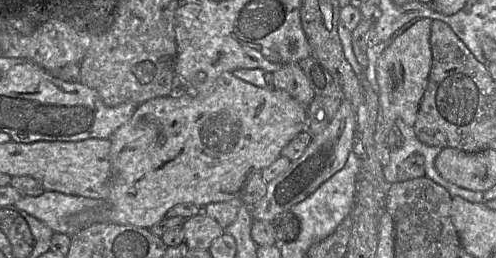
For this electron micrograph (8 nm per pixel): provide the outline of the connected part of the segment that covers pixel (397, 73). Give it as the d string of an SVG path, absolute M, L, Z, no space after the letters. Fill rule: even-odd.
M420 18L398 36L377 59L376 79L379 87L379 106L387 122L385 125L388 127L393 127L392 124L397 119L403 120L408 126L414 127L415 125L432 63L431 23L430 18Z

